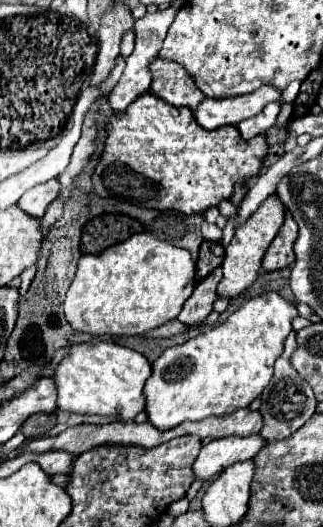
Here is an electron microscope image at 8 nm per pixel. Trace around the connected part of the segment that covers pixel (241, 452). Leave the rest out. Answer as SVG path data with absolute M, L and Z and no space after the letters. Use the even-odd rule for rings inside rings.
M261 435L213 439L207 445L203 445L199 451L199 457L193 465L195 477L201 481L209 481L211 477L219 475L229 465L237 461L253 459L265 445L267 441L261 439Z

